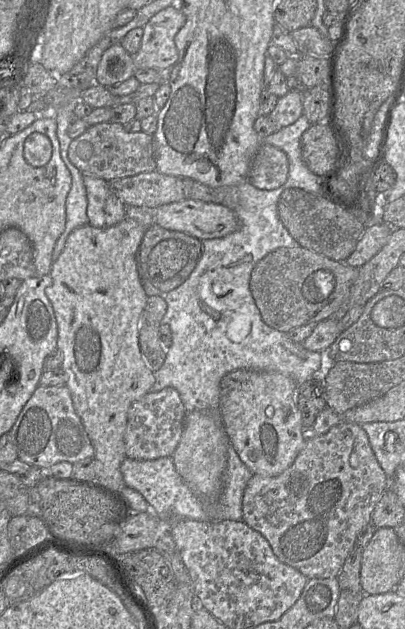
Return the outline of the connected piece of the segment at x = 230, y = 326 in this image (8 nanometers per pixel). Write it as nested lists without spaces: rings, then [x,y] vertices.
[[[301,115],[293,124],[279,129],[263,139],[282,150],[288,159],[289,173],[286,182],[273,190],[257,189],[247,180],[235,186],[221,186],[219,189],[201,184],[192,179],[184,179],[186,199],[200,200],[212,203],[212,196],[223,195],[224,205],[236,215],[238,228],[222,237],[202,241],[201,258],[188,279],[179,287],[168,292],[165,297],[166,313],[162,323],[170,327],[172,344],[167,350],[162,367],[154,373],[155,382],[152,391],[167,387],[174,388],[181,398],[187,413],[202,410],[211,413],[218,412],[221,397],[221,380],[236,370],[253,370],[277,372],[292,378],[298,386],[307,380],[317,377],[322,362],[322,354],[304,348],[301,343],[292,341],[287,333],[275,330],[264,323],[250,290],[250,277],[253,268],[262,258],[278,248],[294,248],[300,246],[292,238],[282,224],[278,215],[278,201],[281,194],[289,188],[302,189],[314,195],[320,195],[320,177],[312,173],[302,159],[301,137],[311,126],[305,115]]]

